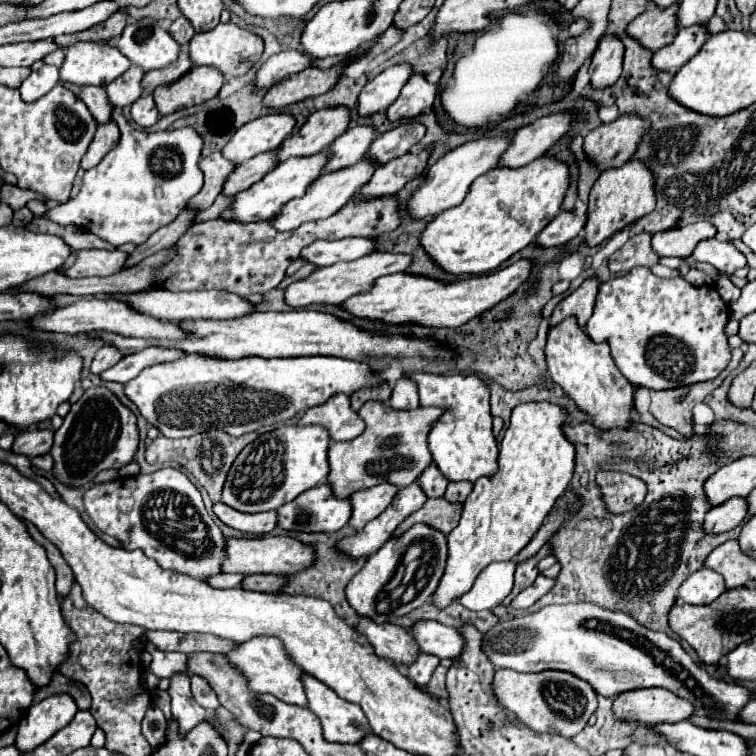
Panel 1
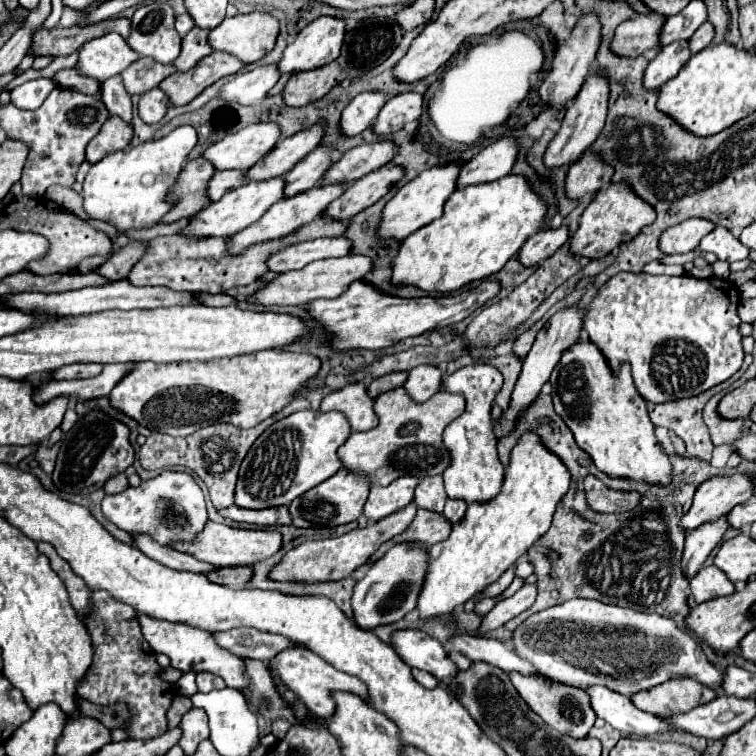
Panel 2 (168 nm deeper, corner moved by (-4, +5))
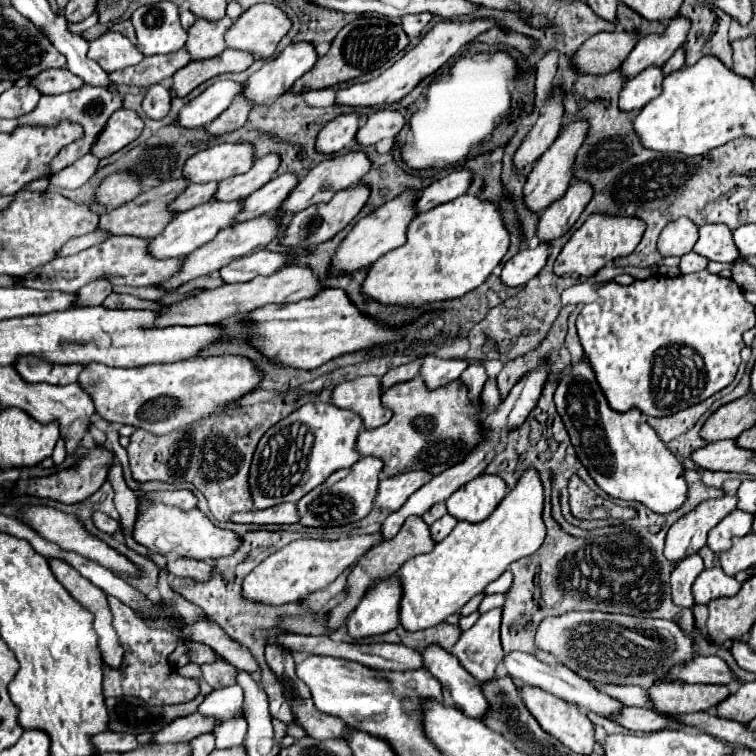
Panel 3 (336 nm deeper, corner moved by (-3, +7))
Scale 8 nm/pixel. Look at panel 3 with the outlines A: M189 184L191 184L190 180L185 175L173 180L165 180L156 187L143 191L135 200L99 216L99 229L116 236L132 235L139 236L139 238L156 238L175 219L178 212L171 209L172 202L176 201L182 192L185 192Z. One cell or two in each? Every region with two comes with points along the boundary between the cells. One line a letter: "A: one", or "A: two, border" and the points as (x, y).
A: one

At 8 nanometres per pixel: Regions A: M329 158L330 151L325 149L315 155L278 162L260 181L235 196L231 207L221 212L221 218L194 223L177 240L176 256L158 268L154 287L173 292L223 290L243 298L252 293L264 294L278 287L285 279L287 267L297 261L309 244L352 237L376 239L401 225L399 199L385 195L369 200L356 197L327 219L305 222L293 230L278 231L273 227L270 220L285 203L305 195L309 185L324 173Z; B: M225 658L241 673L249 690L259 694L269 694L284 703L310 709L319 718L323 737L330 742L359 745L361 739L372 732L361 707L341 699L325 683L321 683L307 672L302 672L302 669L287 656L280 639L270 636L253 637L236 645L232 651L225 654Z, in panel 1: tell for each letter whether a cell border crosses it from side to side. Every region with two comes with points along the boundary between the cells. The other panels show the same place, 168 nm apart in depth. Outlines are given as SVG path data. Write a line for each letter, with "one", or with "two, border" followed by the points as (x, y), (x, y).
A: two, border (221, 218), (230, 218), (241, 222), (269, 220)
B: two, border (302, 672), (300, 679), (306, 699), (306, 706)

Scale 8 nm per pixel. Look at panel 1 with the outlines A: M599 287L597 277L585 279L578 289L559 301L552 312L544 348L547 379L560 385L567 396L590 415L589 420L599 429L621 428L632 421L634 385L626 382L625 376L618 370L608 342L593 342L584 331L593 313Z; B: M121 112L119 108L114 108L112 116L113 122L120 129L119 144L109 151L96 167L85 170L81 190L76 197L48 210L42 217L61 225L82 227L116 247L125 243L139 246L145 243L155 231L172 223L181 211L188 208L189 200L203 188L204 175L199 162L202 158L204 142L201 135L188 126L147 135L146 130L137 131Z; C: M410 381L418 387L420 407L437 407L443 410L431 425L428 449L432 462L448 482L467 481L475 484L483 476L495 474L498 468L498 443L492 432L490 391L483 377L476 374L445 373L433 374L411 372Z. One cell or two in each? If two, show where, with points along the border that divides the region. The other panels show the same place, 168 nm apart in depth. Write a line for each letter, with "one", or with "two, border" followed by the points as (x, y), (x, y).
A: two, border (549, 326), (562, 321), (566, 317), (573, 316), (583, 328)
B: one
C: one

